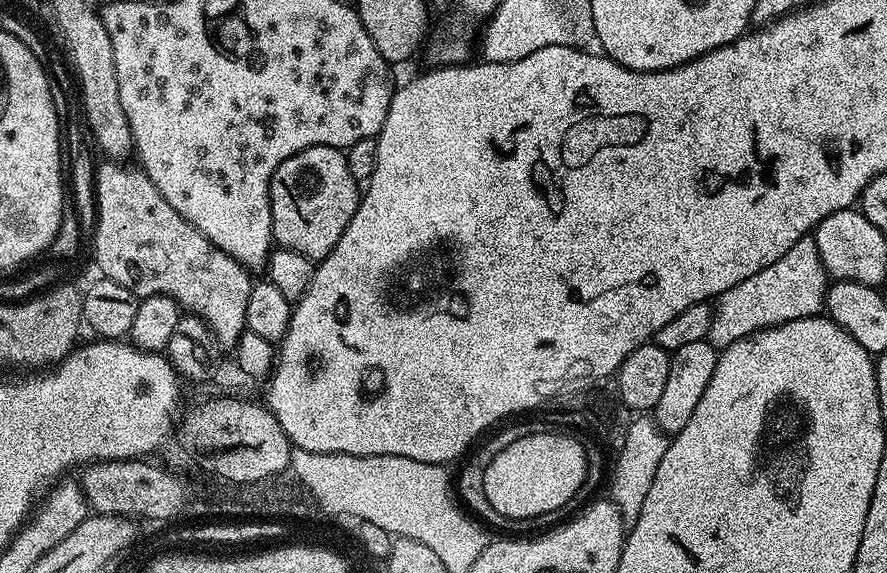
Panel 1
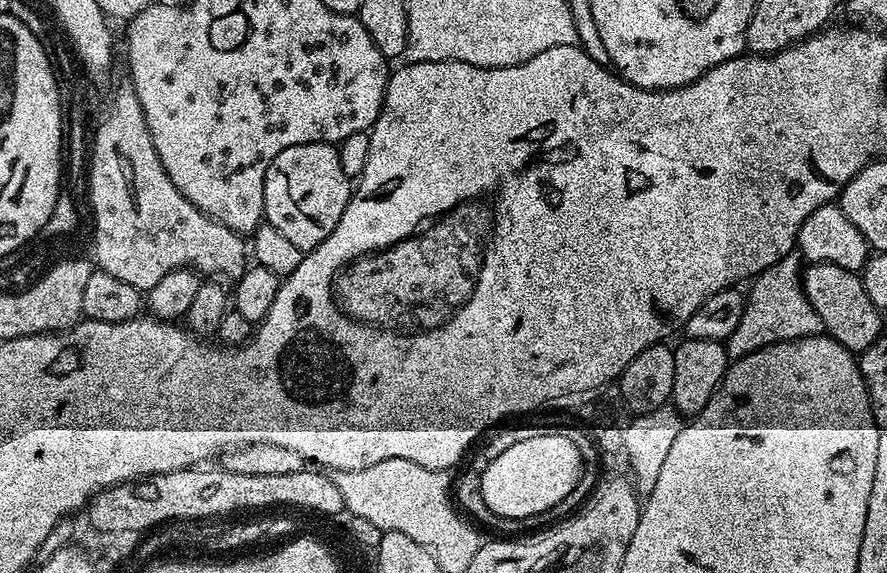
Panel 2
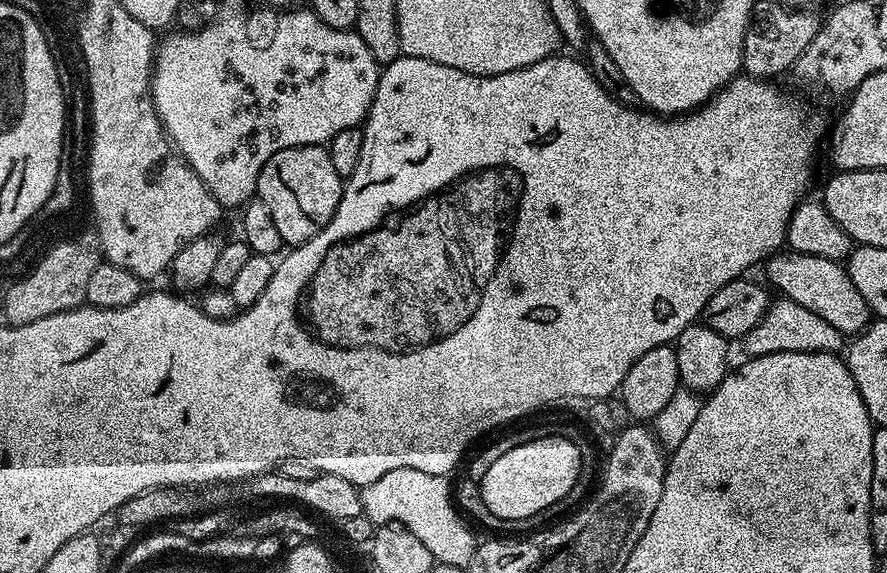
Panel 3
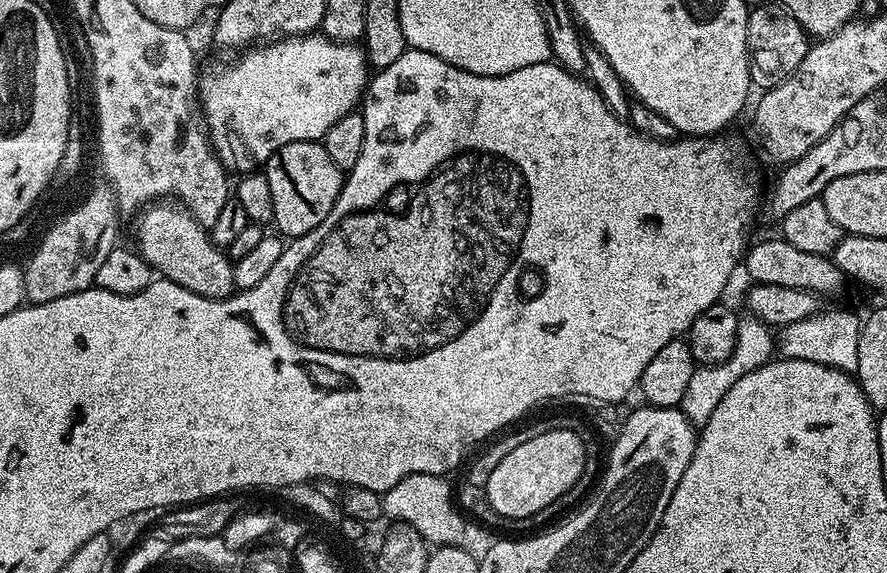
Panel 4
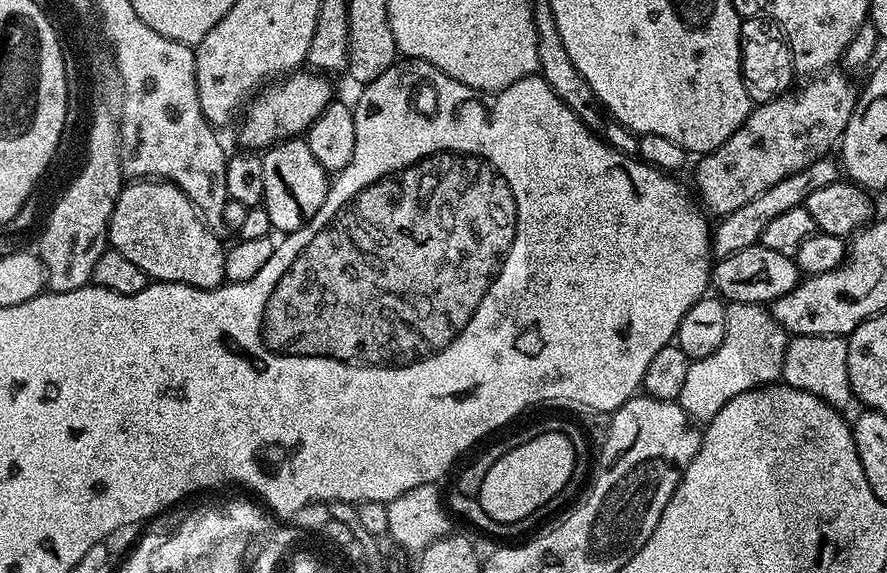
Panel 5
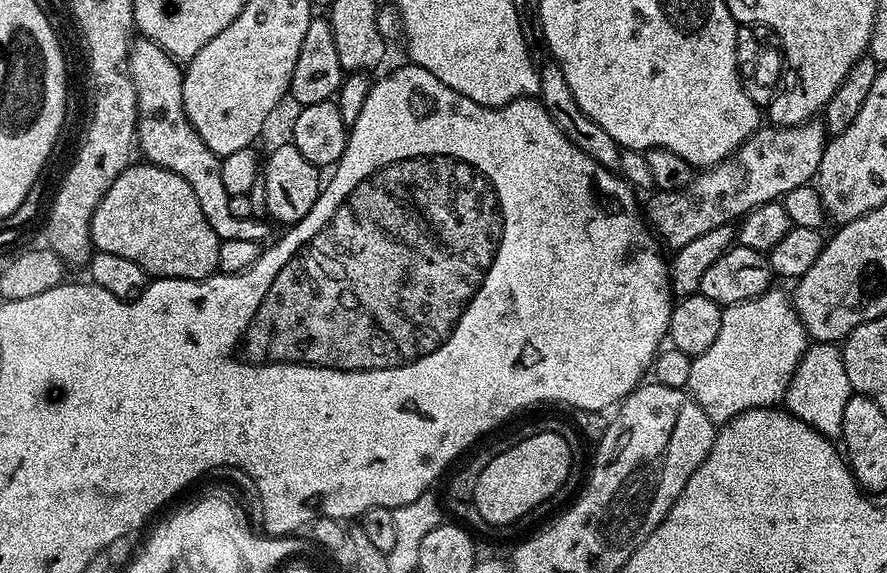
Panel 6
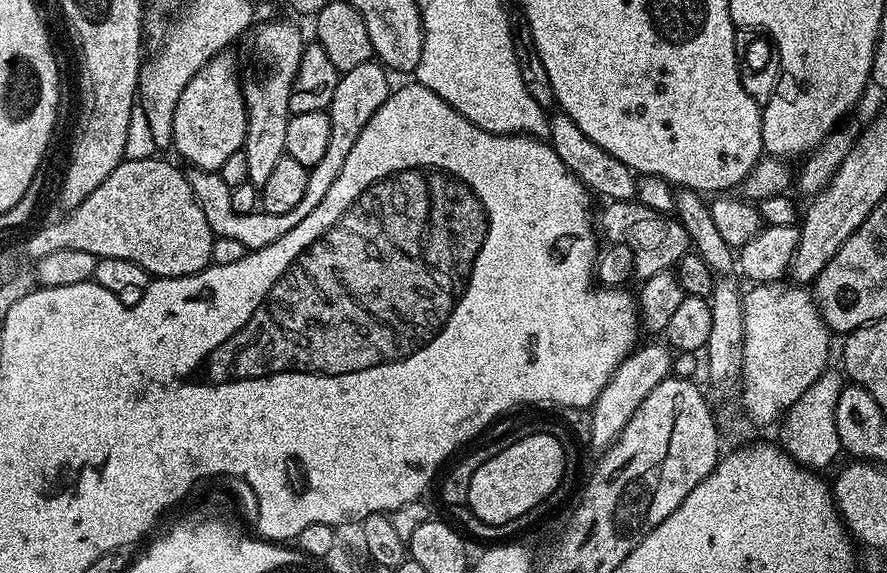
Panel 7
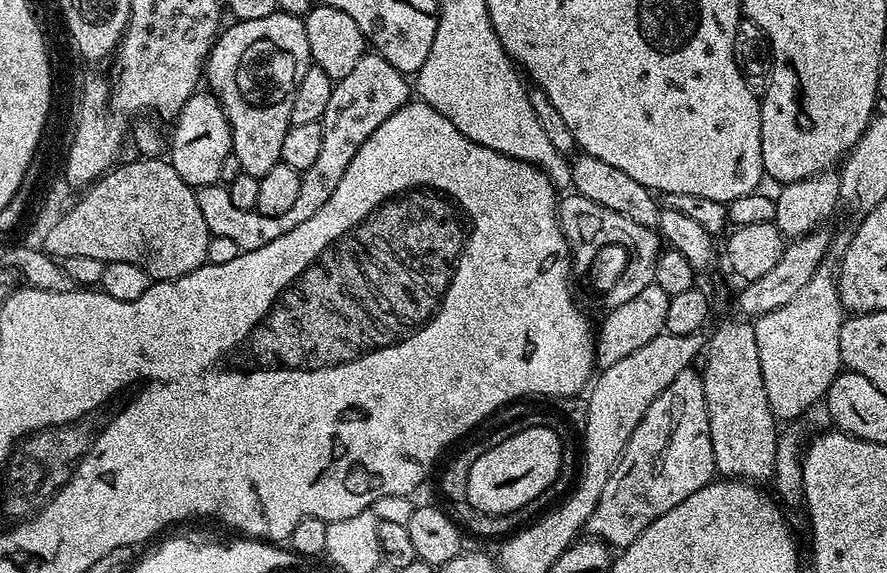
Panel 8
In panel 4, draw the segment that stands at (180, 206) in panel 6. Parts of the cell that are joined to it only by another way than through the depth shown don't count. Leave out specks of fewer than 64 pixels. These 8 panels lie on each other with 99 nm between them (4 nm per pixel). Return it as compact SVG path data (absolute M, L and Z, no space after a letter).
M149 207L143 213L145 216L136 228L136 236L140 239L138 251L144 257L144 261L163 279L174 282L207 300L224 300L233 295L233 265L221 249L210 243L209 233L185 215L179 207L156 207Z

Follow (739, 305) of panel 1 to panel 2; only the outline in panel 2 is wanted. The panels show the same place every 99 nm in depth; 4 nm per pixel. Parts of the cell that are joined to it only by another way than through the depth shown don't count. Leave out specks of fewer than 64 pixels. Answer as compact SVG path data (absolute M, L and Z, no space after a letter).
M799 255L784 256L774 262L774 266L762 270L751 281L750 287L752 289L746 292L742 320L726 341L729 357L749 356L751 352L771 344L821 335L822 325L818 314L804 293L802 260Z

